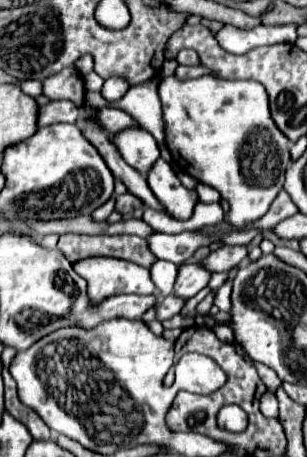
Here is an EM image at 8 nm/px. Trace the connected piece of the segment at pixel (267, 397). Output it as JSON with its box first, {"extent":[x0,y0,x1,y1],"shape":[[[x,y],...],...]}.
{"extent":[261,391,277,417],"shape":[[[267,391],[263,397],[261,397],[261,413],[265,417],[277,417],[277,399],[271,391]]]}

